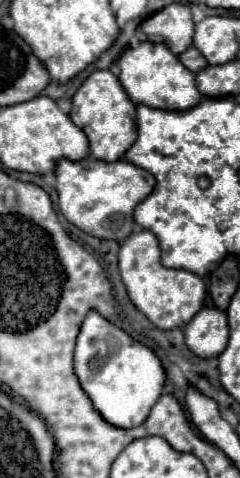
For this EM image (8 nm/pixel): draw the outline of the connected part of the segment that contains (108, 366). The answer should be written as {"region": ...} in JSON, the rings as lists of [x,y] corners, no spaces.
{"region":[[[94,310],[86,316],[76,340],[74,370],[94,410],[114,428],[140,426],[160,398],[166,378],[158,356],[150,348],[132,340]]]}

